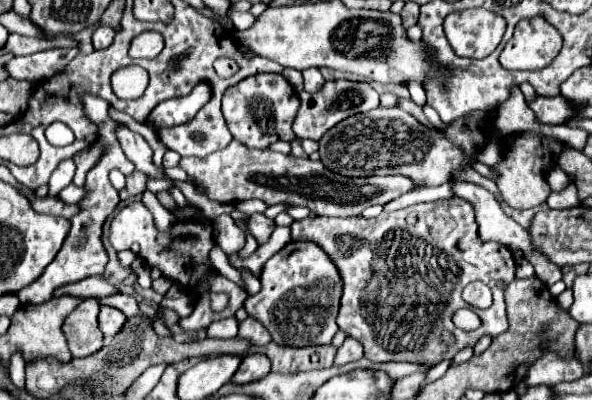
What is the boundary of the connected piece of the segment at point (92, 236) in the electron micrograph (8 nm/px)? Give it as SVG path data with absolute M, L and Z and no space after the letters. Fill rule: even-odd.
M87 94L87 96L83 96L83 106L85 106L87 116L93 122L97 122L97 126L99 126L99 140L101 140L101 144L105 144L105 152L101 154L101 160L97 162L97 166L87 172L87 190L89 190L89 196L79 202L81 212L71 218L71 230L69 230L69 236L63 242L63 248L59 250L55 260L45 268L45 272L33 284L29 284L29 288L21 288L21 292L19 292L21 304L41 304L41 302L47 302L47 300L51 300L55 288L59 288L63 284L79 282L79 280L89 278L89 276L101 276L103 270L105 270L105 264L107 264L107 254L105 254L105 248L101 246L101 226L103 226L105 218L119 204L119 194L113 188L113 184L109 182L109 170L119 168L123 174L133 174L135 166L127 160L127 156L121 152L121 146L117 144L115 130L117 130L119 122L109 118L109 102L105 102L105 100L97 98L97 96Z

